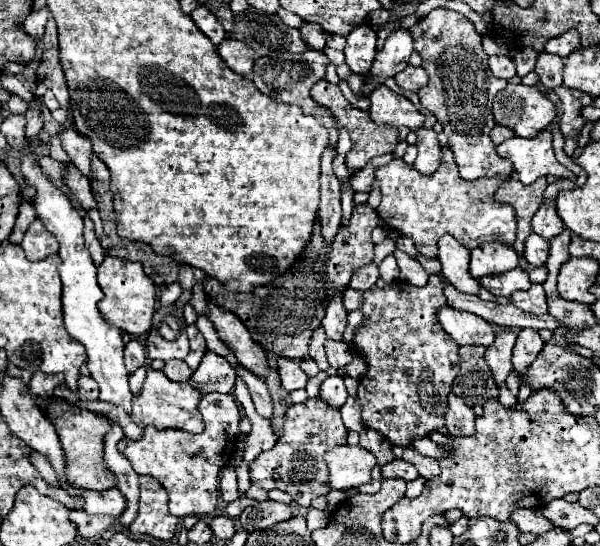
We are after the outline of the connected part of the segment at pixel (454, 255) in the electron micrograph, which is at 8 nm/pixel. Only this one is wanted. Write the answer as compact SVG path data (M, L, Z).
M442 236L438 240L438 260L442 262L442 276L464 294L478 296L482 284L478 278L474 278L468 270L470 250L464 248L454 236Z

